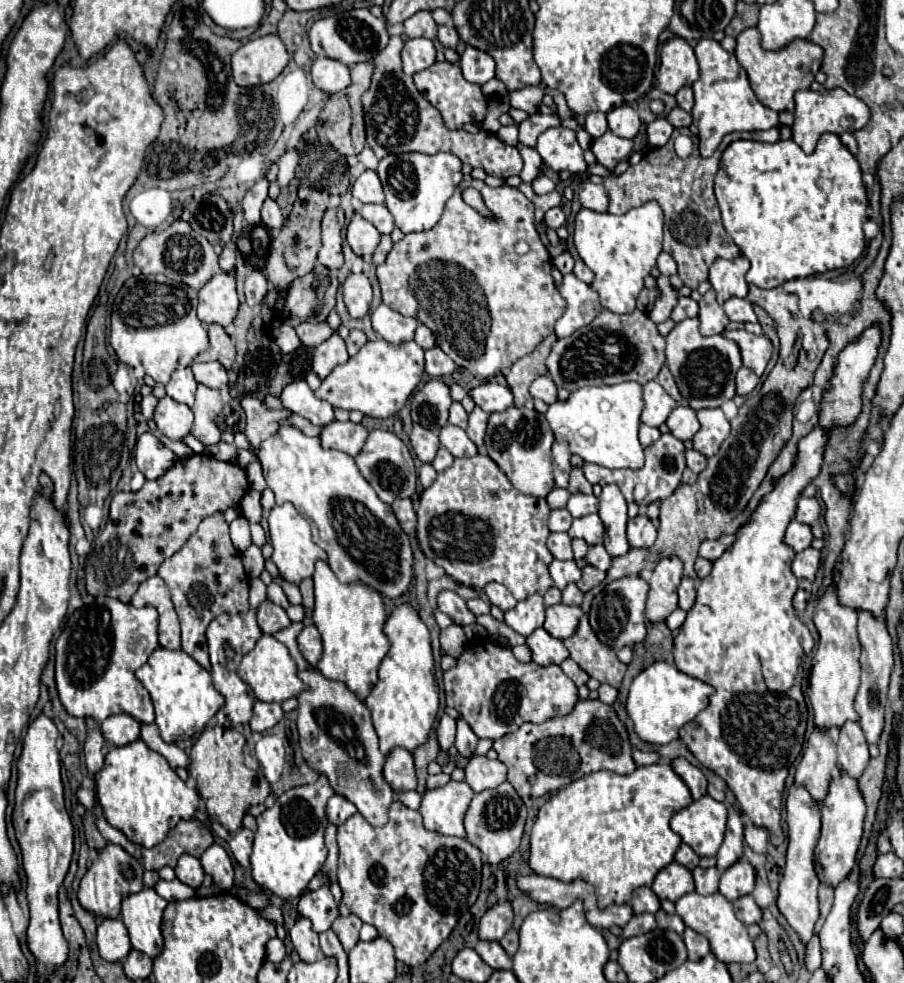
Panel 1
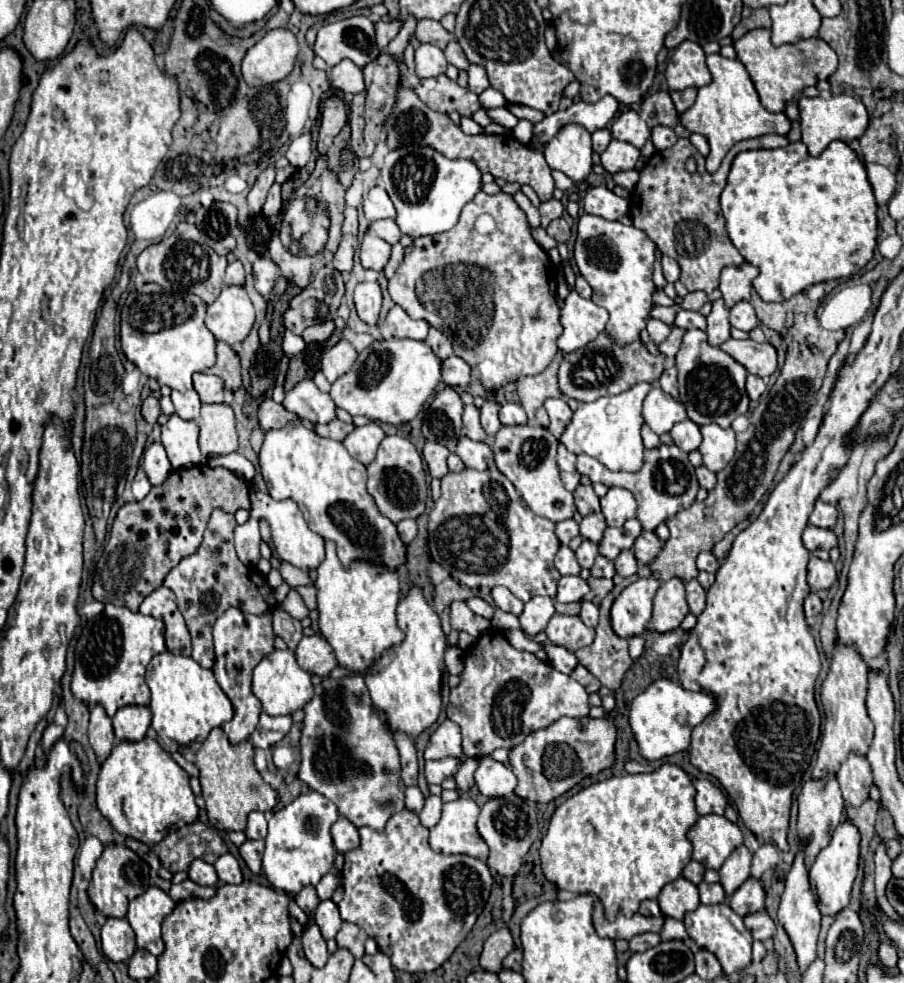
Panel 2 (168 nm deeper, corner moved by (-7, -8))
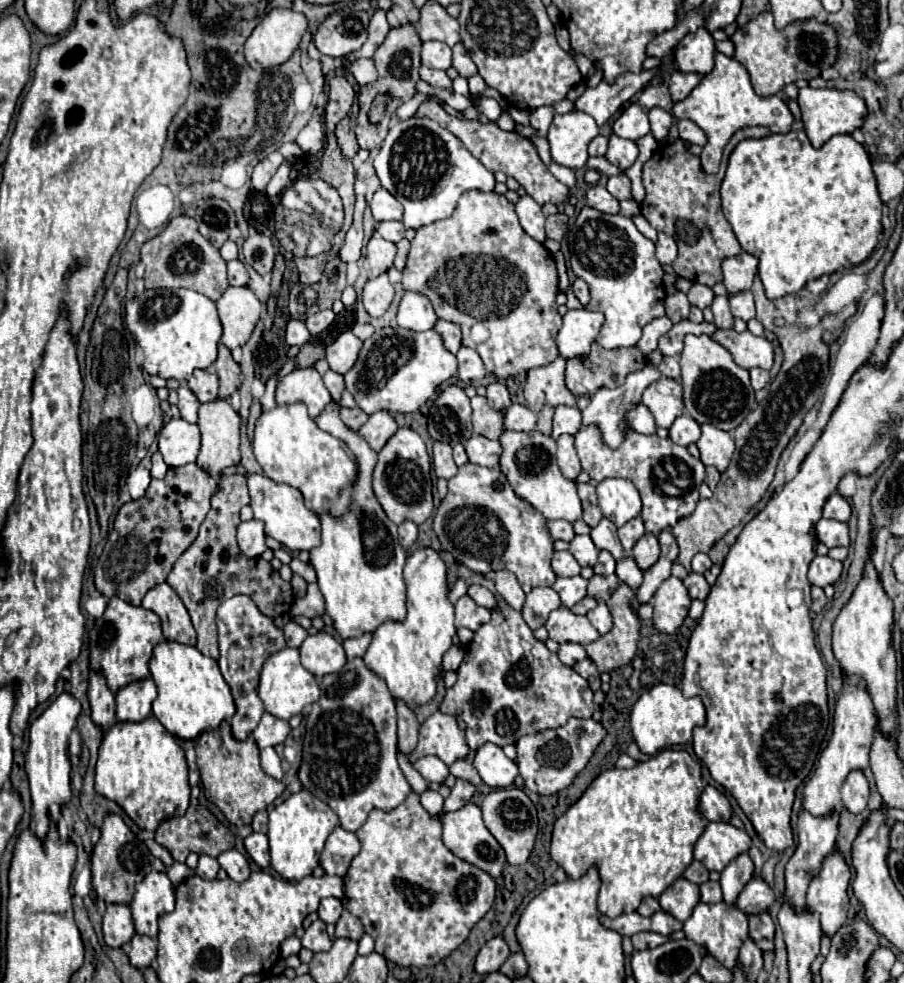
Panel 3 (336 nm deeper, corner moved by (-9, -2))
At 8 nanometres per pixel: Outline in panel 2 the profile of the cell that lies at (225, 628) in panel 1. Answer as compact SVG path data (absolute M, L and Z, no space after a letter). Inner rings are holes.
M229 608L213 624L215 655L213 674L219 682L219 686L223 688L223 692L229 696L233 710L235 710L233 718L222 726L231 744L239 744L239 742L247 740L253 734L253 730L259 722L261 702L251 692L251 674L253 674L253 668L267 654L271 654L271 650L275 650L273 640L275 640L275 634L273 634L273 628L271 628L271 614L253 616L253 614L241 612L239 608Z

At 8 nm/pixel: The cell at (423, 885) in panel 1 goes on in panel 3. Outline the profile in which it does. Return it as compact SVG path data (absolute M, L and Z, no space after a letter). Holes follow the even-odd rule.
M411 792L407 796L407 800L397 806L393 812L381 812L381 810L373 810L369 814L369 820L355 832L359 842L361 842L361 852L353 858L351 866L349 866L349 872L347 876L343 878L345 880L345 908L349 912L353 912L361 922L363 922L363 928L365 932L375 940L375 950L381 952L387 960L399 964L399 966L435 966L441 958L449 956L457 946L461 946L465 942L465 938L469 936L469 930L487 914L487 910L491 908L493 900L495 900L495 880L491 878L491 874L487 874L485 870L477 868L475 864L469 864L461 858L457 858L449 848L445 848L445 844L441 842L441 828L439 828L439 820L437 818L431 818L429 812L421 806L419 802L419 794Z

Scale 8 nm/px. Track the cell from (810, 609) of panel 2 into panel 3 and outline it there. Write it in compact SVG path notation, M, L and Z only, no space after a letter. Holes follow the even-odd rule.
M813 586L813 588L811 588L811 596L813 596L811 612L815 612L815 614L823 612L823 610L825 610L825 606L827 606L827 596L825 596L824 590L817 588L817 586Z

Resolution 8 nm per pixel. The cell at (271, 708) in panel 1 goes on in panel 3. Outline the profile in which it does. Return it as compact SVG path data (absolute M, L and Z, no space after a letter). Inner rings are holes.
M265 712L259 726L253 730L253 738L257 742L259 748L267 748L267 746L277 746L281 744L287 734L289 734L291 726L287 720L281 720L281 718L275 718L273 714Z

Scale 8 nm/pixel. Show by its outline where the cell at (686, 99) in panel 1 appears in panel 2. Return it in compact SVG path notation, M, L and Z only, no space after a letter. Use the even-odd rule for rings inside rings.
M687 88L687 90L677 90L677 92L671 92L671 98L673 98L673 104L677 108L677 112L685 112L693 102L695 102L695 96L697 96L697 88Z

